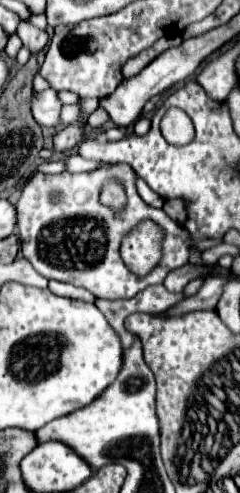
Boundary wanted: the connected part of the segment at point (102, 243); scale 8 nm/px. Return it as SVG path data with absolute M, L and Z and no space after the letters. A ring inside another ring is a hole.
M122 162L80 174L34 174L32 180L24 186L22 196L16 204L16 228L24 258L36 268L36 272L40 272L48 280L82 286L96 298L116 300L132 298L150 284L162 284L170 270L176 270L188 262L192 246L202 252L218 244L218 240L204 240L196 244L186 228L168 218L164 210L148 206L136 190L136 178L136 172ZM110 178L118 178L126 186L126 192L130 196L136 196L128 198L128 206L122 214L114 214L110 208L98 202L100 188ZM52 194L58 194L60 200L54 202ZM142 220L152 220L154 224L164 228L164 256L148 276L132 274L120 256L120 244L124 236Z

